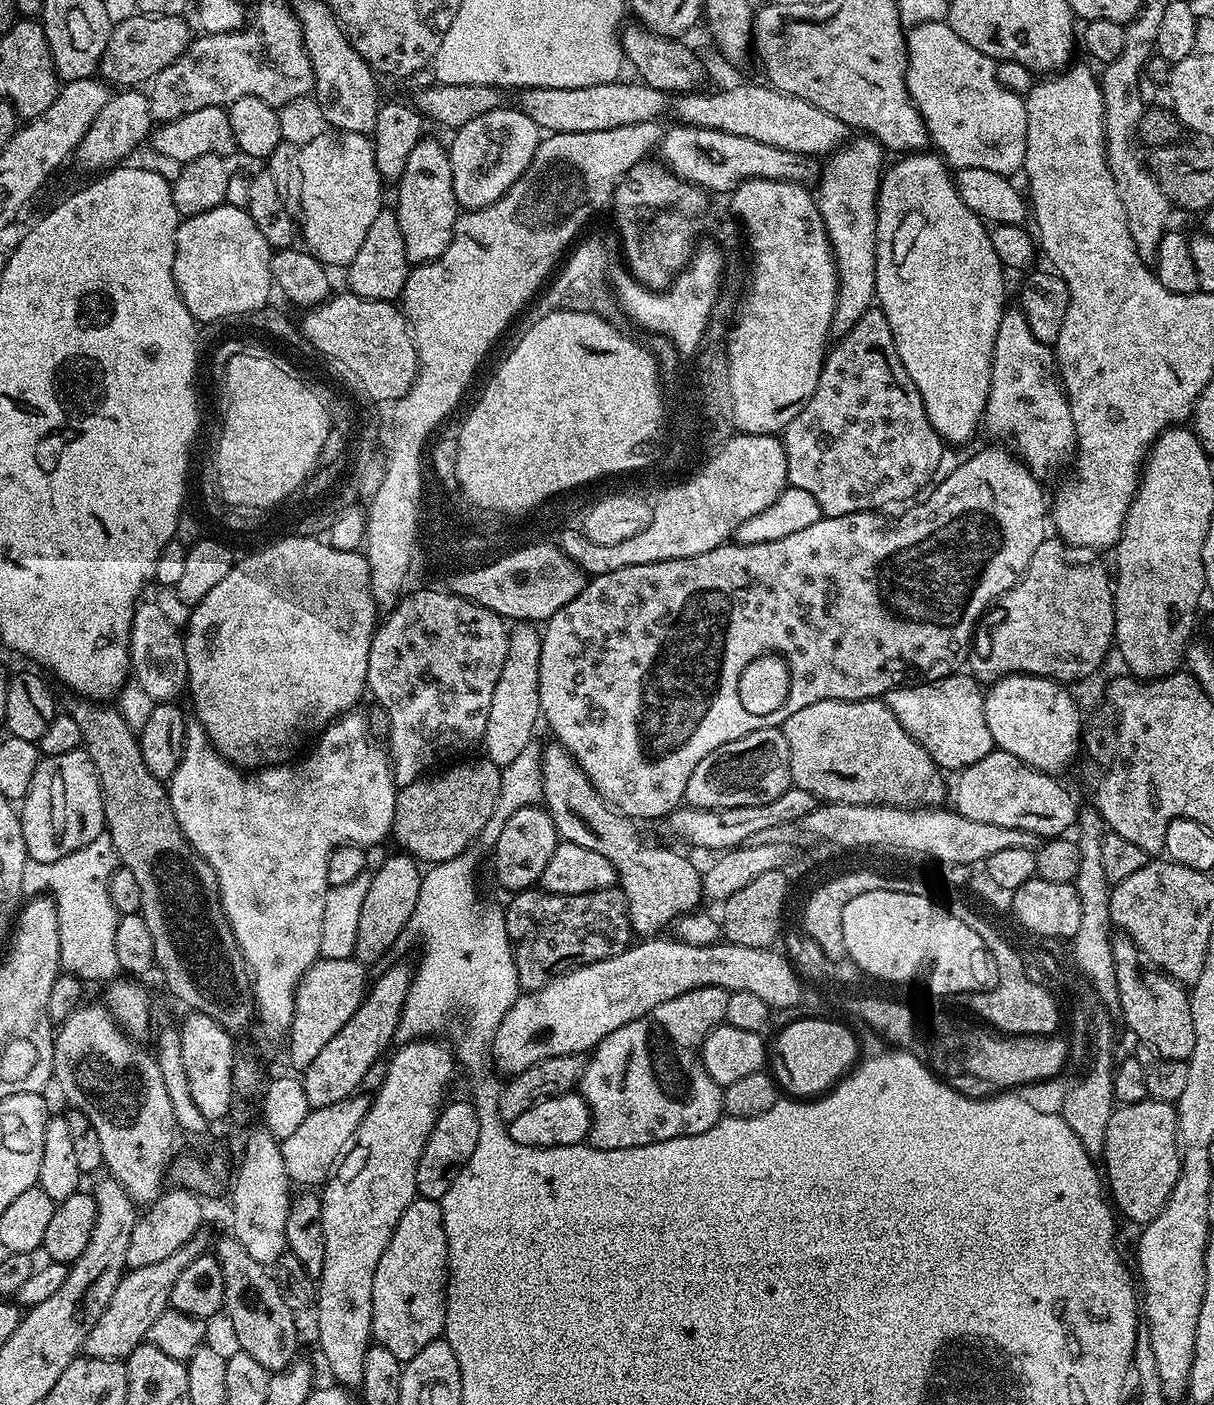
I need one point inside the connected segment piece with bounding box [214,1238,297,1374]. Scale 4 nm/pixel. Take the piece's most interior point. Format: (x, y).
(264, 1327)

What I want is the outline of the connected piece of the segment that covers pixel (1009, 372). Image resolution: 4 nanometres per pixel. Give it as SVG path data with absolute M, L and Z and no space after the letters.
M1019 310L1005 311L998 326L986 420L1004 432L1012 432L1016 450L1033 470L1041 470L1073 451L1076 431L1068 397L1058 379L1053 349L1030 334L1030 326Z

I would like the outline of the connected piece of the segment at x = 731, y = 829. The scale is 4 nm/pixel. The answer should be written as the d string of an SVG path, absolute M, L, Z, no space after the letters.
M790 786L774 802L766 802L766 806L753 808L694 808L681 806L671 813L672 828L676 832L686 834L696 848L709 848L712 854L719 854L729 848L741 846L750 834L761 833L762 830L778 830L783 824L795 825L806 818L811 811L817 808L818 799L810 790L802 790Z

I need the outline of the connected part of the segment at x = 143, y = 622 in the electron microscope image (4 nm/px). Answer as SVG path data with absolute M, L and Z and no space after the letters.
M155 602L137 603L130 630L131 675L134 684L150 694L157 702L172 702L180 691L185 691L188 682L186 650L181 629L163 616L160 605Z

